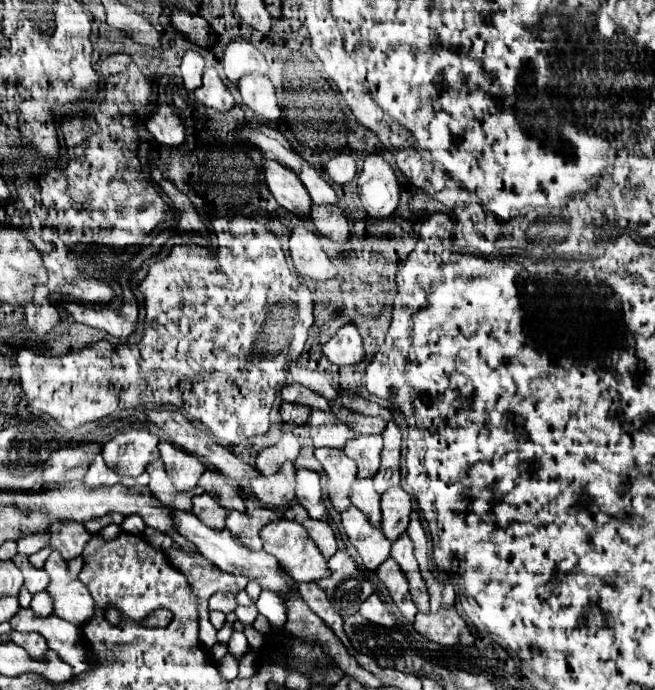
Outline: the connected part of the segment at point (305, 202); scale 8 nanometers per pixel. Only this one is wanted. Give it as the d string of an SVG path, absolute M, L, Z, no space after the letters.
M265 161L263 175L265 175L265 185L269 187L269 191L273 193L273 197L281 207L299 217L309 215L311 197L303 187L303 183L299 181L299 177L291 173L291 169L283 167L277 161Z

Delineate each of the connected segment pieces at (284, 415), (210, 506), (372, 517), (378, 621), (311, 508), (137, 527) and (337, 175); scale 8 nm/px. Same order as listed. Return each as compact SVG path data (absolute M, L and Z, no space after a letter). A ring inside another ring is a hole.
M283 403L281 405L281 419L287 421L287 423L295 423L295 425L303 425L307 421L307 415L309 415L309 407L305 405L297 405L297 403ZM283 405L295 405L295 409L287 407L283 409Z
M209 493L193 497L193 513L197 517L203 517L203 521L207 525L211 525L213 529L223 529L225 527L227 511Z
M355 479L353 487L351 487L351 495L349 495L351 503L365 513L365 517L371 523L379 523L381 521L381 511L379 511L379 499L381 495L373 489L373 481L367 479Z
M377 593L369 595L363 603L361 603L361 611L359 611L367 621L375 623L375 625L381 625L381 627L393 627L393 617L391 613L387 611L387 607L383 605L383 601L379 599Z
M297 469L297 501L309 511L311 517L321 519L327 511L321 493L319 475L311 469Z
M129 515L129 517L123 521L121 529L127 531L127 533L143 533L145 523L143 523L143 519L141 519L139 515Z
M337 153L329 163L327 163L327 173L333 183L345 185L355 177L355 155L353 153Z

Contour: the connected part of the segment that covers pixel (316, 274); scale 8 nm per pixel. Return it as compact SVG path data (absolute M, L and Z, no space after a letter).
M303 225L291 229L289 237L289 253L295 263L295 269L305 279L327 281L337 275L333 263L325 255L321 247L321 237L315 231L309 231Z

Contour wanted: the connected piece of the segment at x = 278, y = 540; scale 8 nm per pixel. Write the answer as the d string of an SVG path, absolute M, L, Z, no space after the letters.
M283 517L277 519L277 521L271 521L261 529L261 537L263 537L263 549L277 557L277 561L281 563L281 567L289 573L289 577L293 581L297 581L297 583L317 581L319 577L329 575L327 559L319 553L315 541L309 537L305 527L299 525L297 521L289 521L289 519L283 519Z

